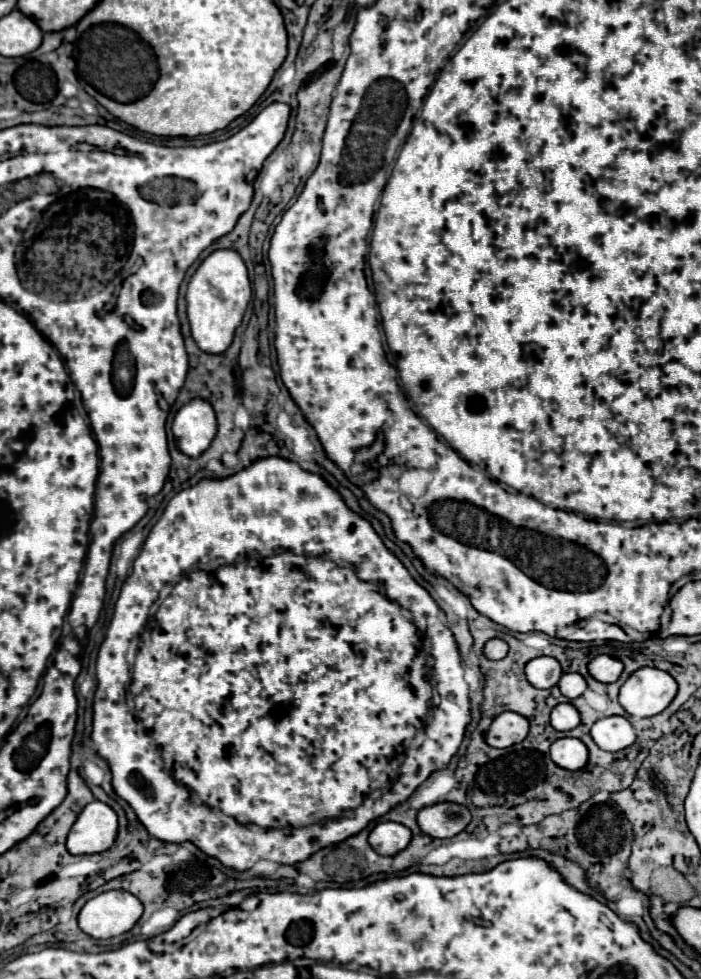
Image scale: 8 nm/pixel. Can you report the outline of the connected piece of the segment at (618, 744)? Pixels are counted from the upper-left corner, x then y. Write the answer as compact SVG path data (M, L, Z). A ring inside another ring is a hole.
M602 717L590 731L594 743L604 751L620 751L636 741L634 727L626 717Z

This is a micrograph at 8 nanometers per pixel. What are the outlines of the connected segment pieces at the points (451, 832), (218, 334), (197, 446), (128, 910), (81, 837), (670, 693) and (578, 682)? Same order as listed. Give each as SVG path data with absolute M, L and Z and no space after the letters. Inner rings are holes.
M436 803L418 811L420 829L436 839L458 835L470 823L470 811L460 803Z
M234 249L214 251L202 261L202 265L196 269L194 277L188 283L186 307L188 307L192 339L204 353L220 355L230 347L234 331L242 323L250 297L252 297L252 287L248 279L248 269L242 257L234 253Z
M192 399L184 405L172 423L174 437L178 441L178 449L196 459L200 457L216 437L216 415L208 401Z
M106 891L82 907L78 925L94 939L110 939L130 931L140 915L142 903L138 897L126 891Z
M94 799L84 807L74 823L66 847L72 855L86 855L86 853L102 853L114 845L118 835L118 815L116 811Z
M642 667L620 687L620 705L632 717L654 717L676 697L678 683L660 669Z
M564 673L558 681L558 687L562 691L564 697L568 699L576 699L586 691L586 681L580 673Z

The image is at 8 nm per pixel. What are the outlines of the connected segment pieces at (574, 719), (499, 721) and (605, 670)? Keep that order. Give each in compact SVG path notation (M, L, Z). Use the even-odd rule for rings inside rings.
M560 703L552 709L550 713L550 725L556 729L556 731L570 731L574 729L576 725L580 723L580 717L578 717L578 711L574 709L574 705L570 703Z
M504 711L498 717L494 717L490 729L484 733L484 739L490 747L506 749L524 741L528 731L530 731L530 723L526 721L526 717L512 711Z
M596 655L588 663L588 673L600 683L614 683L622 673L622 661L610 655Z

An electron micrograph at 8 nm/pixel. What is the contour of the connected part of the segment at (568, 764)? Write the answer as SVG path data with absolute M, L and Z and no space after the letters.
M564 737L564 739L556 739L550 745L550 759L568 771L578 771L586 765L588 761L588 749L582 741L572 739L572 737Z

